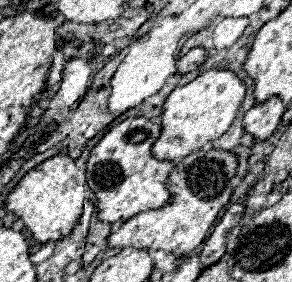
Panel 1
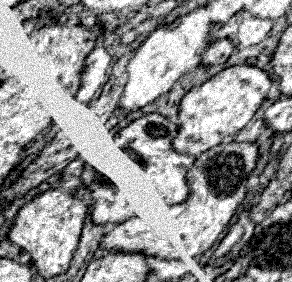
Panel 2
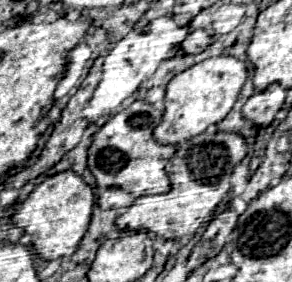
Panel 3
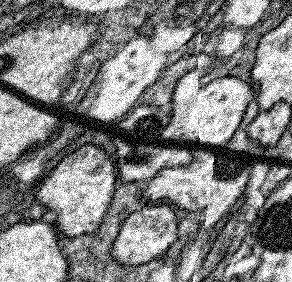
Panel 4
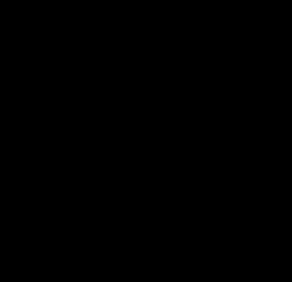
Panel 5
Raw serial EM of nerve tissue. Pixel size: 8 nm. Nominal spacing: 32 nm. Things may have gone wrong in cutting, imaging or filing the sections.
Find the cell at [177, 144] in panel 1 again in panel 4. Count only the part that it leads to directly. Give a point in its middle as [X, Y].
[207, 118]

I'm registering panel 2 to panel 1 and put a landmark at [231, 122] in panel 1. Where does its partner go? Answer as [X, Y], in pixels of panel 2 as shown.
[252, 114]

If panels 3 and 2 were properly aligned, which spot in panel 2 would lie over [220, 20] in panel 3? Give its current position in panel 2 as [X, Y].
[246, 32]

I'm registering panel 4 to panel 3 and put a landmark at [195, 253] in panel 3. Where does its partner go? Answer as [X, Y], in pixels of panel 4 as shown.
[215, 247]

